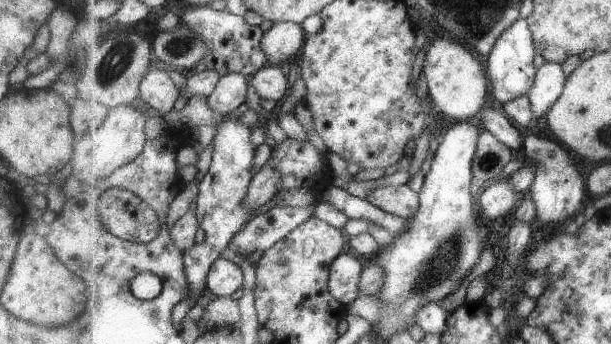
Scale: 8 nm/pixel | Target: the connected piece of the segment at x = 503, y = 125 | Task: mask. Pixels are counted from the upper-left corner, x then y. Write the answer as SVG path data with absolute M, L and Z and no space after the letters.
M487 108L486 110L482 110L480 116L482 129L495 134L515 152L524 151L526 136L523 137L518 132L518 128L512 124L512 120L510 120L510 117L503 110L498 112L498 109Z

